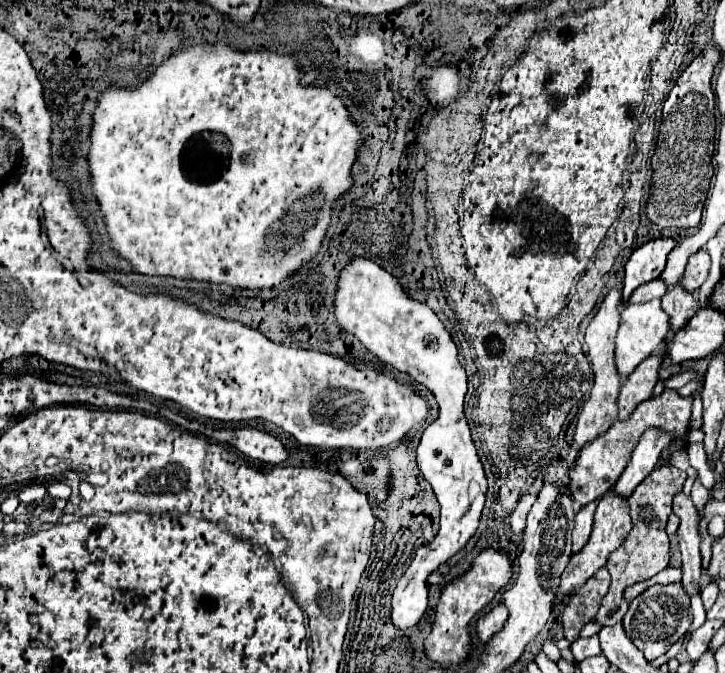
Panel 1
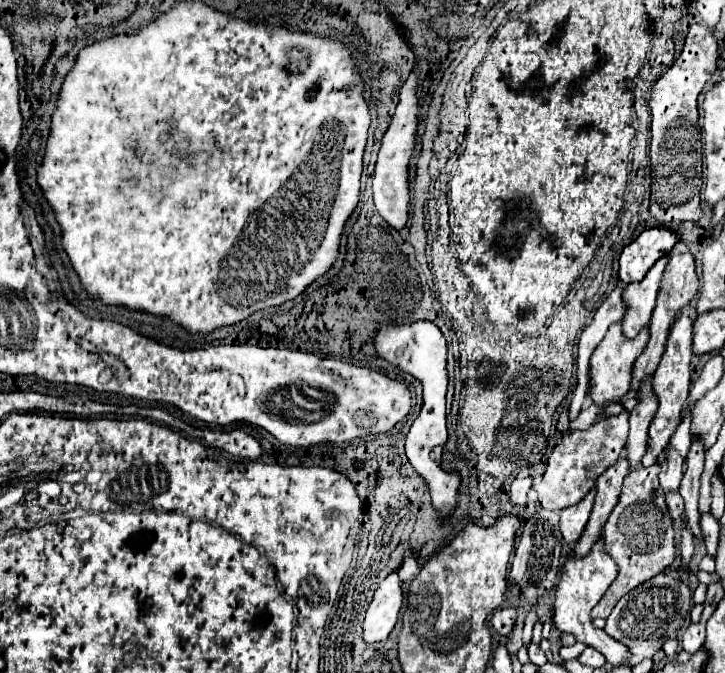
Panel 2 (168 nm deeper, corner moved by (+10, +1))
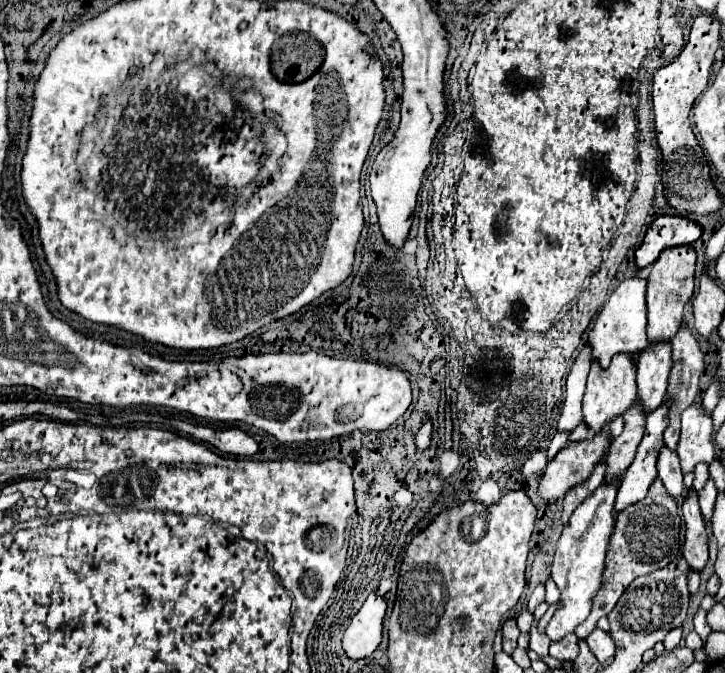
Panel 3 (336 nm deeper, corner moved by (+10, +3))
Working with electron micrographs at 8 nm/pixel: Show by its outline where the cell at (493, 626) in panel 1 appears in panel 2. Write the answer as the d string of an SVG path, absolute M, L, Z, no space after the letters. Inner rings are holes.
M504 607L504 609L496 609L490 617L490 627L500 633L500 635L508 635L514 627L516 621L516 609L514 607Z

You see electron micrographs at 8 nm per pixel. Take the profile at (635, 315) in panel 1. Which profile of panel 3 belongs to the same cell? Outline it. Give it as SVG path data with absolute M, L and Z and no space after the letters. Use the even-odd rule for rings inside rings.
M614 355L606 371L600 369L598 363L592 363L584 401L582 401L586 427L594 433L600 433L614 417L624 415L624 411L634 403L634 399L636 399L636 369L632 355Z

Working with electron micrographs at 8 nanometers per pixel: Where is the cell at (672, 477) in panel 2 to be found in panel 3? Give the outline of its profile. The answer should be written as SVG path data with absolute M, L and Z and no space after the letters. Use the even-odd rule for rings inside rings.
M682 321L680 329L676 331L676 335L672 337L672 359L674 359L674 367L670 371L670 379L668 379L668 391L664 395L664 401L668 403L668 427L664 429L664 443L672 449L676 449L678 437L680 437L680 415L686 407L690 407L690 403L694 403L694 399L698 397L698 377L704 371L704 355L700 351L698 341L694 339L694 335L690 333L686 321Z

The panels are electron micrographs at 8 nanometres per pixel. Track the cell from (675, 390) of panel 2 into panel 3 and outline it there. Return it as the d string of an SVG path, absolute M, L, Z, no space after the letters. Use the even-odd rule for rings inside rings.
M660 405L654 413L648 415L646 433L638 445L636 457L620 481L616 507L614 507L616 513L624 511L632 503L640 503L648 493L648 487L656 479L656 455L660 451L660 443L664 443L662 433L664 427L668 425L666 415L668 415L666 405Z

